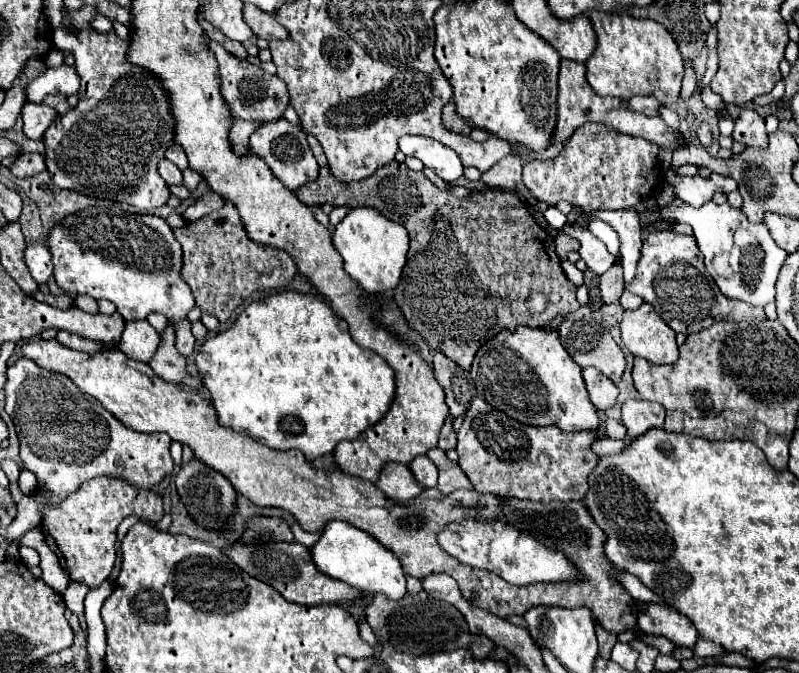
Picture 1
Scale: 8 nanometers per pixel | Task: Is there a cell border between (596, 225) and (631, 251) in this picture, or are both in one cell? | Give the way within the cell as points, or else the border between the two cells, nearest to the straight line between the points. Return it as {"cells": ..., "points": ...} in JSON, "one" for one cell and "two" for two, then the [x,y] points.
{"cells":"two","points":[[590,222],[593,220],[602,220],[603,222],[610,224],[615,229],[615,232],[617,232],[620,238],[619,261]]}

